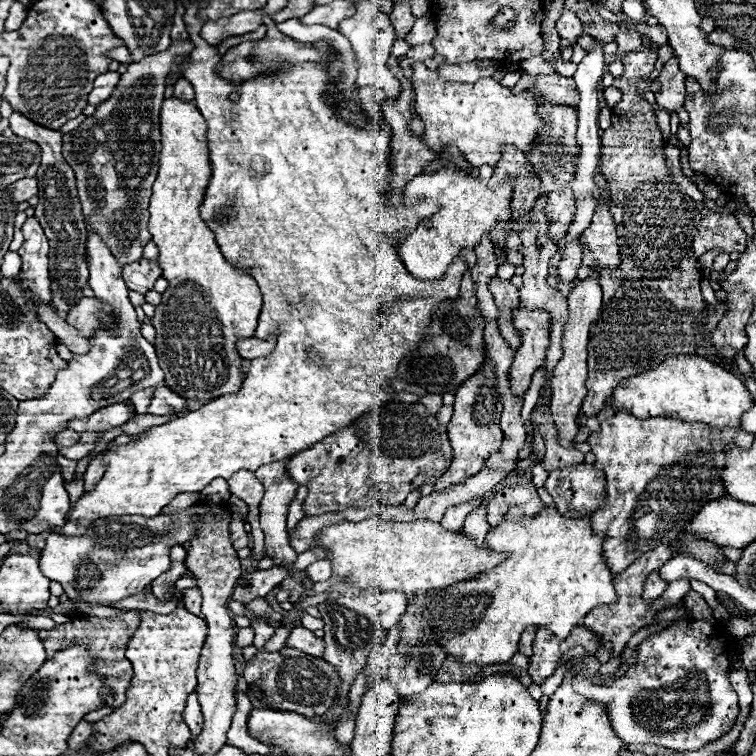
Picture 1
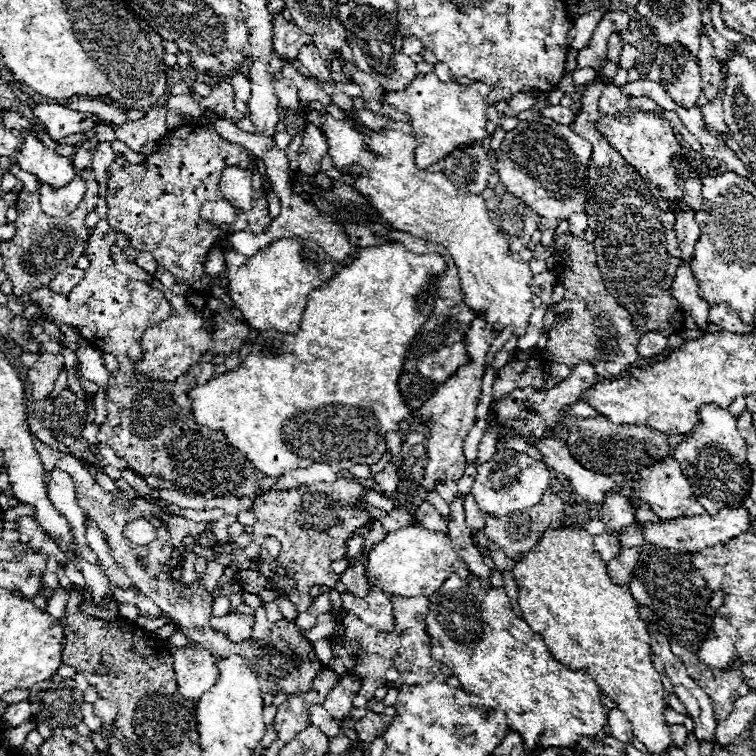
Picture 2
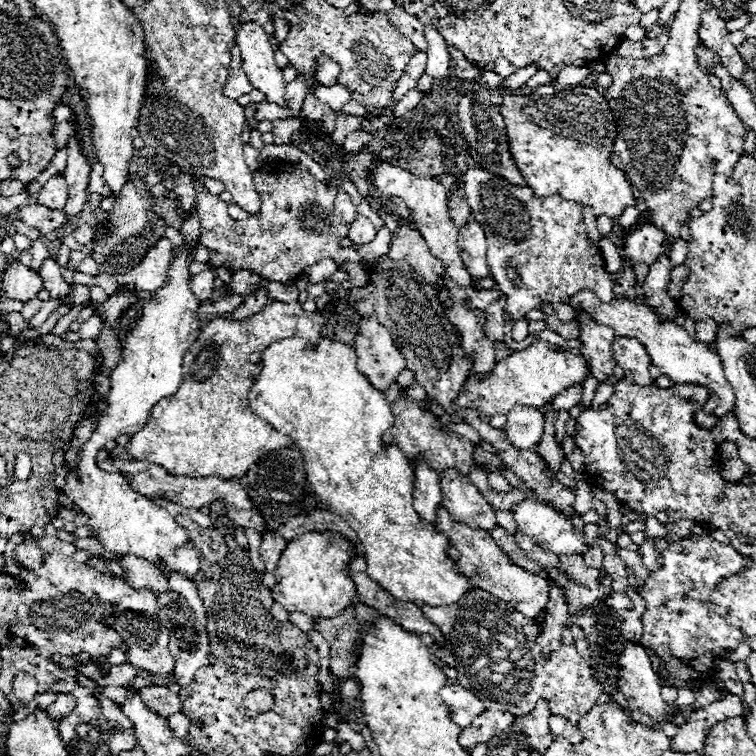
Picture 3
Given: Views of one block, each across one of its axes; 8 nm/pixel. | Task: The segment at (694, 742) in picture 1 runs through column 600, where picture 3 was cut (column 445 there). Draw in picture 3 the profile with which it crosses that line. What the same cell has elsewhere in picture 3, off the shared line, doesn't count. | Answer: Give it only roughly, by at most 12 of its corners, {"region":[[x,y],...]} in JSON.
{"region":[[446,684],[440,696],[462,730],[486,710],[468,688]]}

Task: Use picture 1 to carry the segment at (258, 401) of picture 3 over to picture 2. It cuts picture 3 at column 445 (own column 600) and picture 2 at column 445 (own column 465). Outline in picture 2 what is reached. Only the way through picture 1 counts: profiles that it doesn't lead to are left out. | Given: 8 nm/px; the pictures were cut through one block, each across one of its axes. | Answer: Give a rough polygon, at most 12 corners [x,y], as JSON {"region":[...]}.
{"region":[[450,576],[432,656],[504,710],[524,752],[606,738],[608,710],[514,616],[504,588]]}

